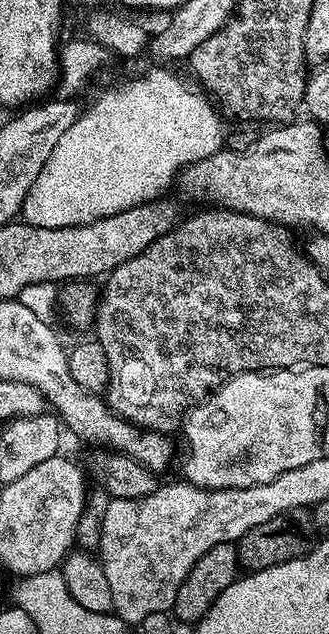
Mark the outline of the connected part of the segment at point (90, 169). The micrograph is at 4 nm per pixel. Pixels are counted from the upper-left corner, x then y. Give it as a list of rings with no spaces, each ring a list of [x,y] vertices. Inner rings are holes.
[[[168,68],[156,69],[160,70],[152,70],[133,82],[124,82],[106,91],[63,133],[25,196],[23,221],[38,228],[81,226],[131,206],[139,206],[141,202],[153,201],[167,191],[164,189],[171,182],[173,185],[184,167],[222,149],[226,126],[220,123],[217,107],[210,106],[199,89],[191,90],[186,83],[179,82],[166,70]]]

